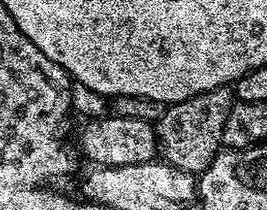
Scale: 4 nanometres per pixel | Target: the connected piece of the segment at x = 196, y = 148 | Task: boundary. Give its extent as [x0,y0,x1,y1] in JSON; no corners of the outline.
[155,86,234,172]

